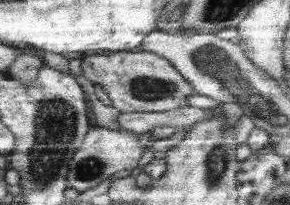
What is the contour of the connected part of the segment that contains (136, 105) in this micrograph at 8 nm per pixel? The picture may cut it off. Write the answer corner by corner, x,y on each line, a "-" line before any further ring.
143,50
141,53
100,53
85,57
83,74
94,83
103,86
113,101
113,106
123,111
165,112
189,105
197,89
191,81
168,59

